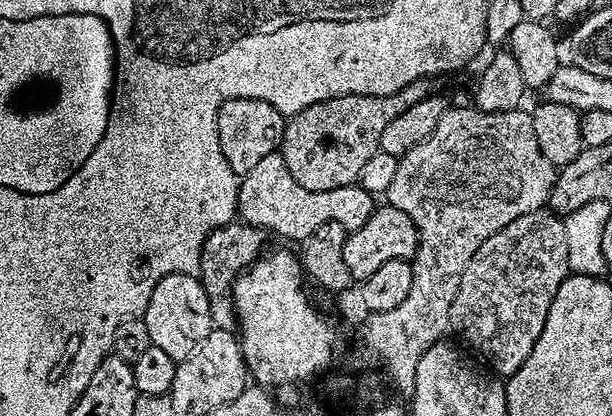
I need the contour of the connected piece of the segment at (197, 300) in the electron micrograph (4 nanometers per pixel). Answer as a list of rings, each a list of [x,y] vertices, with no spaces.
[[[166,274],[166,278],[154,286],[154,294],[150,294],[150,302],[142,318],[146,322],[146,330],[150,330],[152,344],[178,362],[185,360],[213,329],[206,291],[199,279],[190,274]]]

